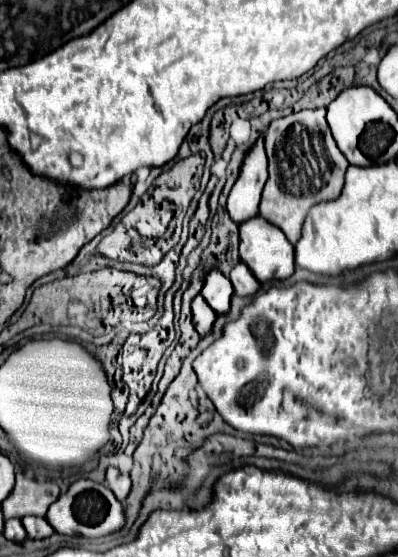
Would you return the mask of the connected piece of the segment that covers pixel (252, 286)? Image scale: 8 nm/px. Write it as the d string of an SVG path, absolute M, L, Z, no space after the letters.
M238 262L232 272L230 272L230 282L234 284L234 290L238 296L252 296L258 292L260 284L254 278L254 274L250 272L250 268L244 262Z

